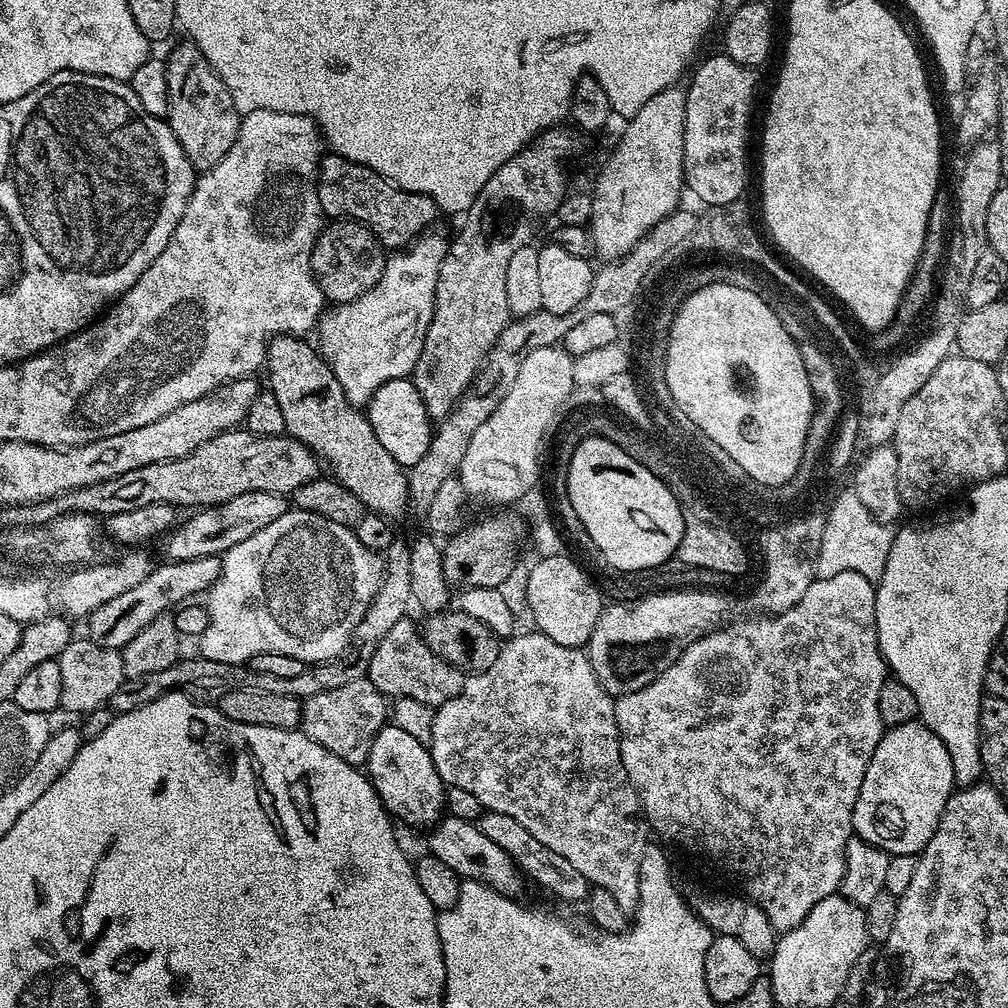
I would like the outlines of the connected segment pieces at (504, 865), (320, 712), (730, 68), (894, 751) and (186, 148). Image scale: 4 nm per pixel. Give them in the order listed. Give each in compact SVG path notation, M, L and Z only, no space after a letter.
M445 815L428 834L427 851L446 866L450 866L450 870L454 870L457 877L486 884L503 896L516 898L521 895L519 892L526 885L525 877L510 858L510 854L506 854L502 846L496 845L491 838L486 838L486 834L480 832L479 823Z
M363 678L305 699L300 710L299 731L318 742L318 746L326 746L326 750L342 758L342 762L364 766L368 763L370 746L374 746L374 738L383 730L389 716L389 701Z
M723 54L717 56L708 56L700 65L695 65L694 71L691 73L692 81L686 84L688 97L686 98L686 130L684 131L684 183L687 191L693 192L704 206L713 206L726 203L734 203L745 195L744 187L748 184L748 131L752 128L752 103L756 100L756 75L757 73L745 66L734 62L730 57Z
M916 720L893 724L880 737L874 758L870 758L870 766L866 766L866 778L862 778L862 790L858 790L858 802L854 802L853 833L861 840L878 846L889 856L916 856L924 851L930 838L934 838L934 830L940 815L944 813L946 802L952 796L955 784L950 754L934 730Z
M183 42L166 56L168 65L168 124L174 130L174 138L178 138L178 146L186 154L197 173L209 172L234 146L234 138L238 138L238 130L242 114L234 106L234 98L230 98L230 90L226 90L226 82L210 66L210 62L191 42Z

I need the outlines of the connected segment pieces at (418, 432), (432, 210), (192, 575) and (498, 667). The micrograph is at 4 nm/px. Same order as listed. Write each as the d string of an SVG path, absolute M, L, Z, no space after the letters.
M411 379L391 380L378 386L366 405L366 415L378 442L382 442L386 454L390 454L401 468L409 470L422 461L434 435L434 421Z
M335 154L321 159L316 189L325 217L365 224L388 250L407 248L417 236L429 231L438 217L436 203L429 196L399 188L382 174Z
M203 556L197 560L174 560L163 562L151 569L148 577L134 590L126 590L126 594L118 594L116 598L110 598L110 602L102 602L102 606L94 609L91 616L87 617L87 635L96 641L98 646L121 649L135 638L154 618L161 616L163 612L175 609L185 602L191 601L199 594L207 593L212 583L220 576L220 556Z
M539 630L531 631L525 636L513 635L501 647L494 666L481 672L471 673L465 679L460 693L433 711L430 751L434 758L434 766L448 788L467 790L470 794L474 794L474 798L478 798L480 805L489 812L510 814L510 818L521 823L522 828L529 830L530 834L538 839L538 842L549 847L554 853L560 854L562 858L566 858L573 865L574 870L581 871L582 876L593 887L609 890L624 913L629 916L633 915L640 905L642 858L650 842L650 832L647 823L641 818L640 799L637 798L634 786L626 774L626 766L622 766L620 735L616 721L616 701L600 685L591 668L591 662L581 649L562 646L554 642L554 638L542 634Z

